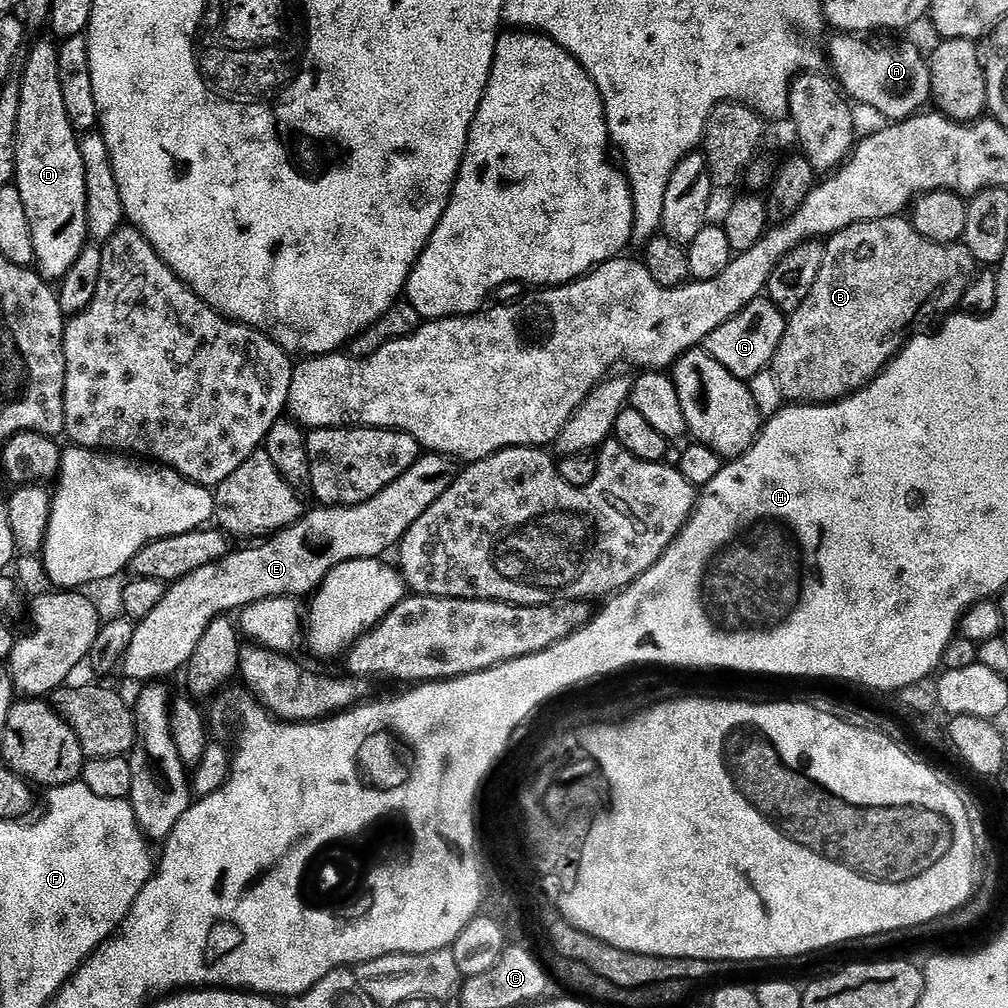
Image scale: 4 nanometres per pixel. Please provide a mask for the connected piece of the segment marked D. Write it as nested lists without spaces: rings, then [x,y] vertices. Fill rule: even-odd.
[[[47,39],[27,49],[18,76],[20,105],[14,187],[22,194],[26,218],[32,220],[35,267],[45,280],[58,282],[78,262],[78,254],[82,254],[90,237],[86,226],[86,166],[82,166],[78,133],[70,118],[66,118],[62,82],[58,82],[60,50],[55,39]]]

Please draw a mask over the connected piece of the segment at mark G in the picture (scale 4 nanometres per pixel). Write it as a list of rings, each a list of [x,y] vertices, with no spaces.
[[[761,298],[750,302],[734,318],[722,322],[703,342],[703,349],[709,352],[730,374],[739,380],[750,382],[771,365],[774,354],[784,337],[785,313],[781,312],[771,300]]]

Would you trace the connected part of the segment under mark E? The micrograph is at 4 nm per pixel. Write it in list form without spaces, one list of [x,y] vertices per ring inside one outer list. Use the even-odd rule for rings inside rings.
[[[424,454],[419,460],[406,470],[390,486],[386,486],[374,498],[370,498],[361,504],[347,506],[316,506],[316,509],[305,511],[298,522],[294,522],[289,528],[283,528],[280,532],[272,533],[271,537],[263,542],[252,542],[249,548],[229,550],[218,562],[210,566],[202,566],[202,570],[194,570],[194,574],[186,574],[186,578],[176,581],[165,591],[162,602],[146,614],[146,618],[139,621],[133,630],[133,641],[130,642],[124,652],[122,667],[124,672],[132,680],[148,680],[144,682],[160,682],[163,676],[172,676],[176,671],[183,669],[190,662],[194,654],[194,646],[198,646],[198,638],[206,634],[206,626],[210,626],[212,620],[225,614],[235,613],[237,610],[249,608],[259,600],[270,598],[311,597],[319,588],[320,583],[334,570],[334,566],[342,566],[342,562],[351,560],[375,560],[383,557],[387,548],[395,549],[400,539],[450,490],[450,486],[458,475],[457,461],[450,456],[439,454]]]

